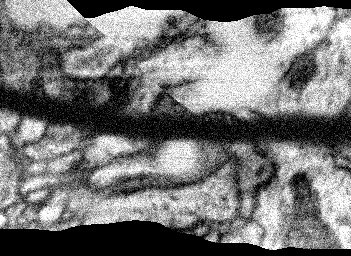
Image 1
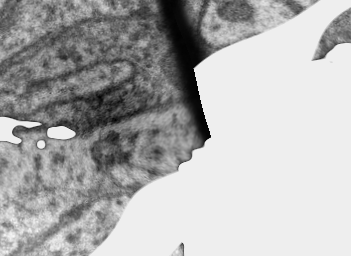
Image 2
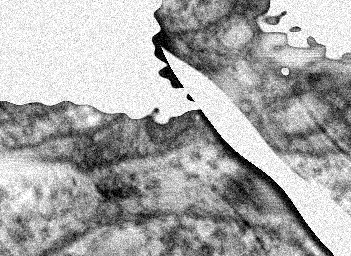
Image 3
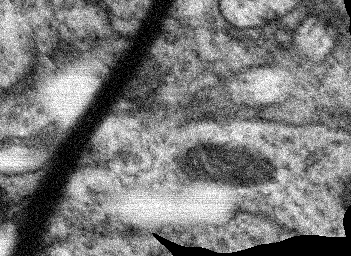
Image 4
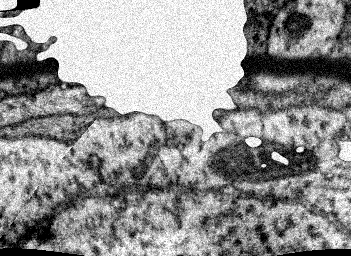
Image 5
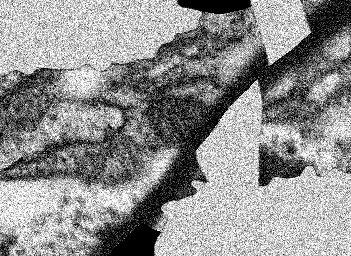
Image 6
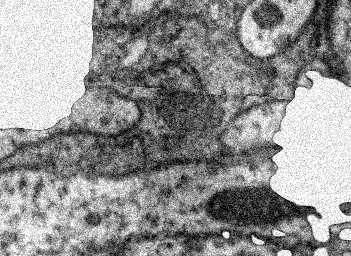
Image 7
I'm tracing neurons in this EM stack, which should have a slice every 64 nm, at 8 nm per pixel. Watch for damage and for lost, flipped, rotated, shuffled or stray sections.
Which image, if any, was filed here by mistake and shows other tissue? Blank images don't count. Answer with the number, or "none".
1

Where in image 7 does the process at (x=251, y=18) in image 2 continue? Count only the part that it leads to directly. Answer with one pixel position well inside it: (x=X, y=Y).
(x=274, y=20)

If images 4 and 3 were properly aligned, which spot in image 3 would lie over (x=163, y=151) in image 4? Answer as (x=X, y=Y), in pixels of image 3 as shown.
(x=199, y=183)

